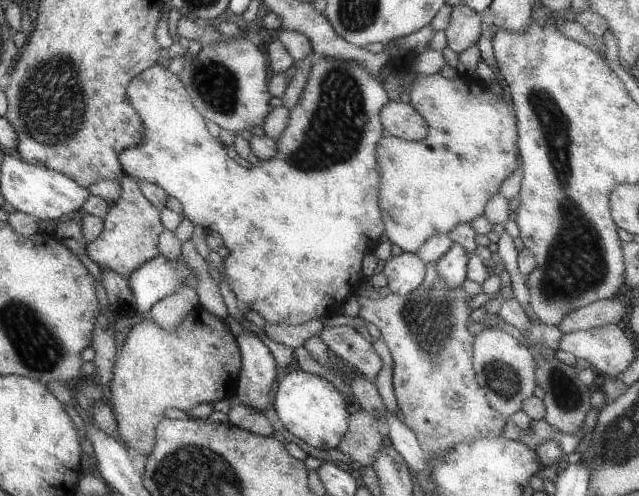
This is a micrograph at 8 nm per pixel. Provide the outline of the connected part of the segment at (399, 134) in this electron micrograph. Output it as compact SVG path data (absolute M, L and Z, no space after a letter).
M389 101L381 113L385 132L399 140L418 141L428 134L425 118L409 103Z

